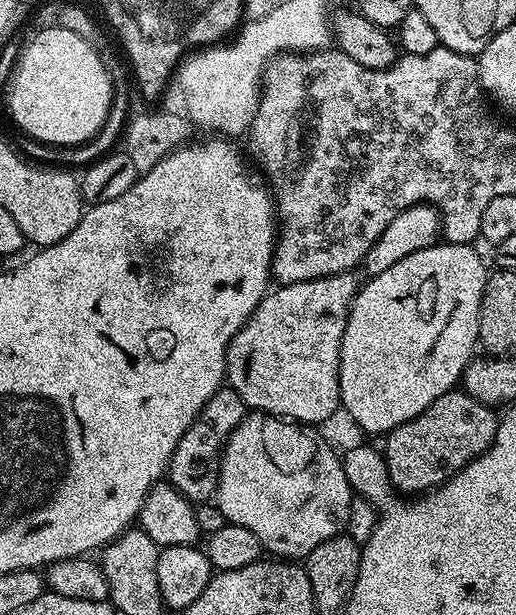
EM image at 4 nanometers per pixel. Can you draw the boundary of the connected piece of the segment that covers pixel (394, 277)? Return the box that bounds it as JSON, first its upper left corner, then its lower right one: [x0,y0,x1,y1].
[339,243,489,434]

